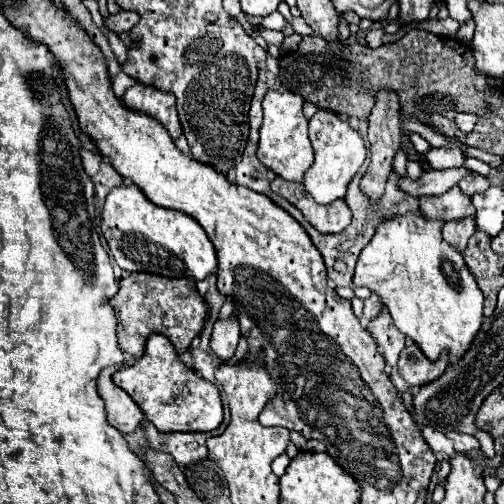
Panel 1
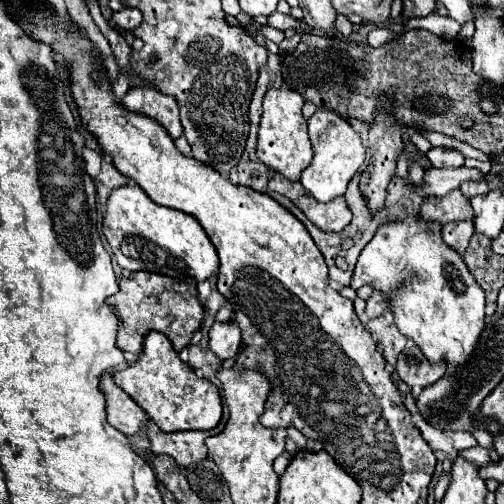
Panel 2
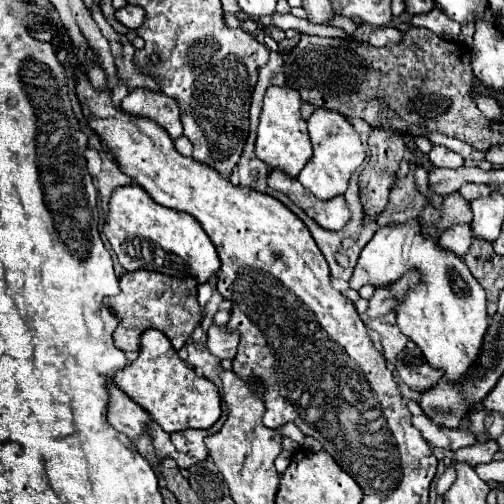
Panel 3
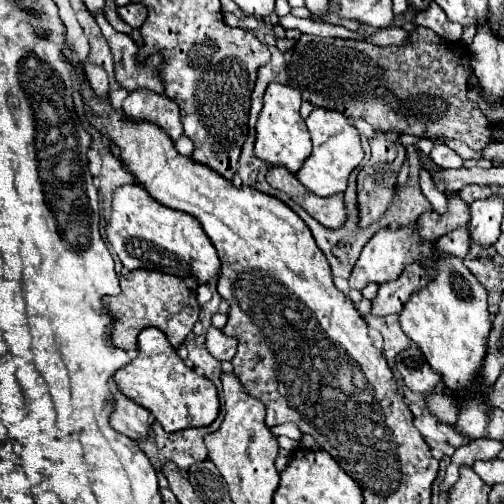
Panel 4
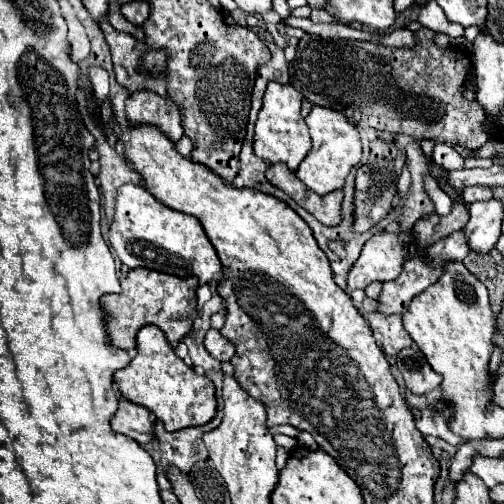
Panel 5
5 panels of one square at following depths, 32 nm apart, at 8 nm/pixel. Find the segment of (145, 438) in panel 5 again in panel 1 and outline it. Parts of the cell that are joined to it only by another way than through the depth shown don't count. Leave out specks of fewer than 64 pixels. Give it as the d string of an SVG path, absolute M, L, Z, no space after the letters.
M108 366L98 376L98 392L106 402L108 422L120 430L122 434L132 434L144 420L144 414L140 412L140 406L112 382L112 374L118 370L118 366Z

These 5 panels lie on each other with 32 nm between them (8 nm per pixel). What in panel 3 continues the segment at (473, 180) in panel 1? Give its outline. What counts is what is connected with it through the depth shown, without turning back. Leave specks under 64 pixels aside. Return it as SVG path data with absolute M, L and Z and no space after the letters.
M464 184L460 188L460 194L466 202L470 202L470 200L480 198L480 196L490 196L490 186L486 186L486 184Z

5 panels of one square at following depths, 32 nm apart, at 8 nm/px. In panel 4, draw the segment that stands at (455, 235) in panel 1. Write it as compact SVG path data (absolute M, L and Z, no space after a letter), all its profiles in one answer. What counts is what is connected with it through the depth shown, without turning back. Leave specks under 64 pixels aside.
M458 228L458 230L450 232L450 236L444 236L444 240L438 240L434 244L434 250L436 250L438 256L456 256L456 258L462 260L470 250L468 230Z

